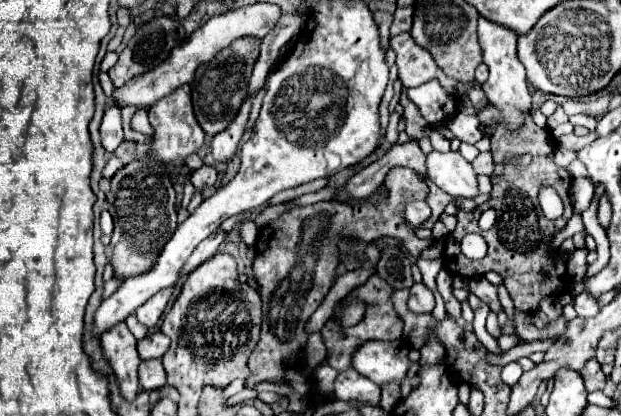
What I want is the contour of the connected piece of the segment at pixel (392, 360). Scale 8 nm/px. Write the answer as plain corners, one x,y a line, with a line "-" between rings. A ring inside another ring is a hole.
396,339
396,341
366,341
360,345
360,349
356,349
352,353
352,367
362,373
364,377
368,377
370,381
374,381
376,385
382,385
382,383
390,383
390,381
396,381
400,383
410,367
410,361
408,361
408,345
402,341
402,339

